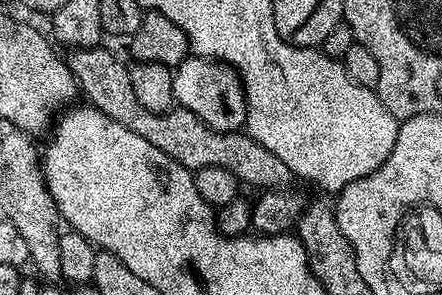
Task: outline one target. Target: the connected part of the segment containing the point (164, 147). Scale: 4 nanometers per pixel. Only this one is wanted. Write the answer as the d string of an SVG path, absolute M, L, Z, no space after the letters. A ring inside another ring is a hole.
M107 46L76 48L70 55L66 57L67 65L78 91L87 95L86 103L101 110L101 114L113 118L113 122L121 122L125 130L133 130L133 134L145 138L149 146L157 146L161 154L169 154L169 158L173 158L181 166L192 170L205 166L221 166L244 185L252 184L255 190L283 190L290 185L287 183L292 183L289 166L285 166L285 162L281 162L277 154L265 150L265 146L258 144L246 131L218 132L205 126L205 122L201 122L197 114L178 106L169 112L145 110L145 106L137 102L137 94L133 94L128 65L115 64L115 56Z

